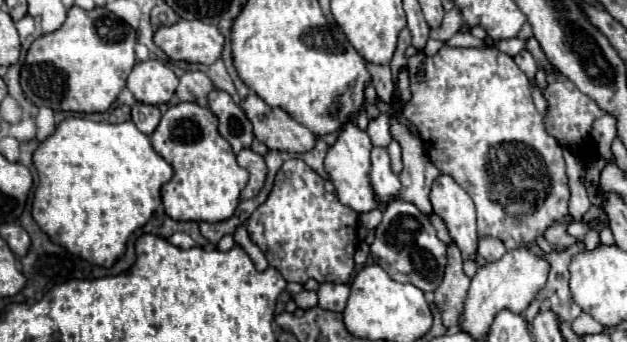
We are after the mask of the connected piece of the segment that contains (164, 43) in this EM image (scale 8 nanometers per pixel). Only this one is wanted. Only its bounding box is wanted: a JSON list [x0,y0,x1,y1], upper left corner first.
[153,20,225,64]

